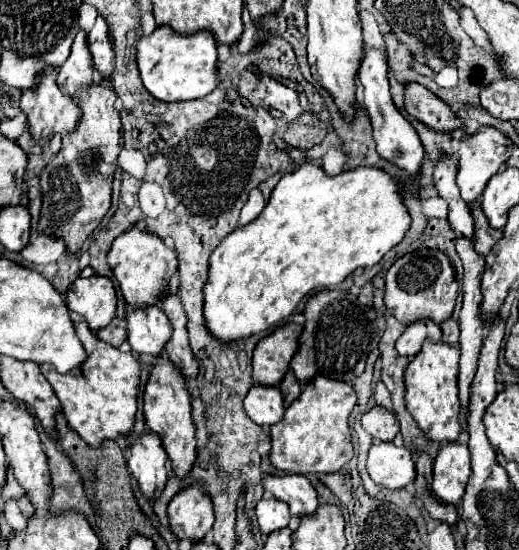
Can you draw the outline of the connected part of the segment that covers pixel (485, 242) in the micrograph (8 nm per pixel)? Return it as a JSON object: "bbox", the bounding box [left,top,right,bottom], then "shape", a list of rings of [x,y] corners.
{"bbox":[471,200,501,256],"shape":[[[475,200],[471,204],[471,214],[473,214],[473,220],[475,220],[475,240],[473,240],[473,246],[479,254],[487,256],[487,252],[493,248],[493,244],[499,240],[501,236],[501,230],[497,228],[491,228],[487,216],[483,214],[483,208],[481,208],[481,200]]]}

